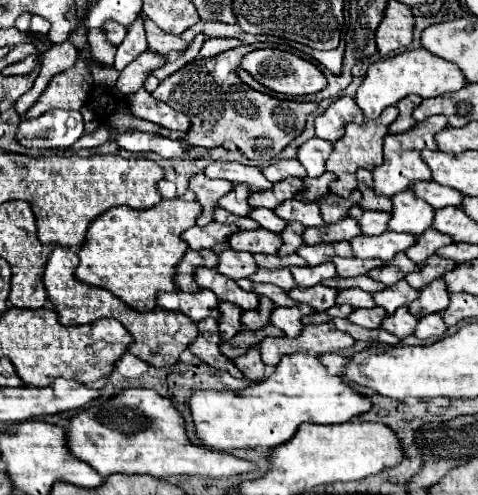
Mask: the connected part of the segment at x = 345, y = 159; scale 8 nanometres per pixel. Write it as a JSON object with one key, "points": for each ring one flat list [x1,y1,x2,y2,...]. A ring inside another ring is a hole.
{"points":[[388,107,378,119,366,121,364,125,346,125,346,133,340,141,334,143,334,151,330,155,330,159,326,161,326,171,338,175,338,181,334,181,330,185,330,191,340,195,340,197,350,197,350,193,356,189,358,181,356,181,356,171,358,169,374,169,378,165,382,165,384,161,384,137,388,135,388,125,398,117,398,109,396,107]]}

